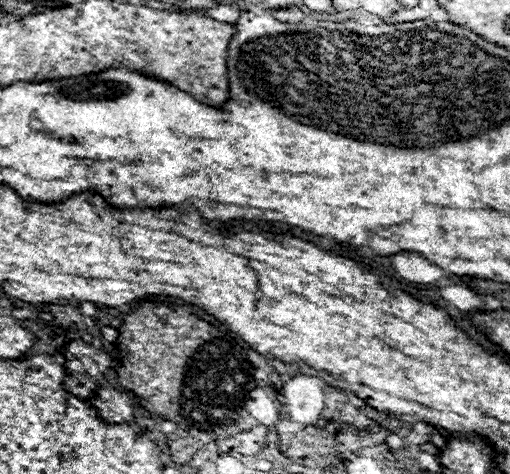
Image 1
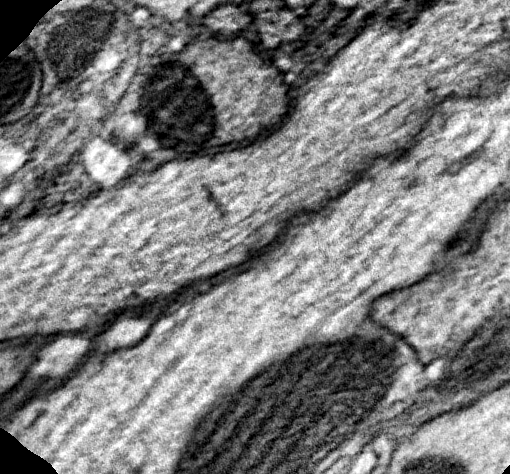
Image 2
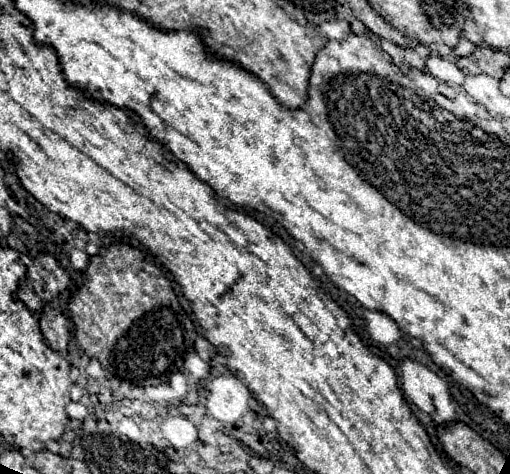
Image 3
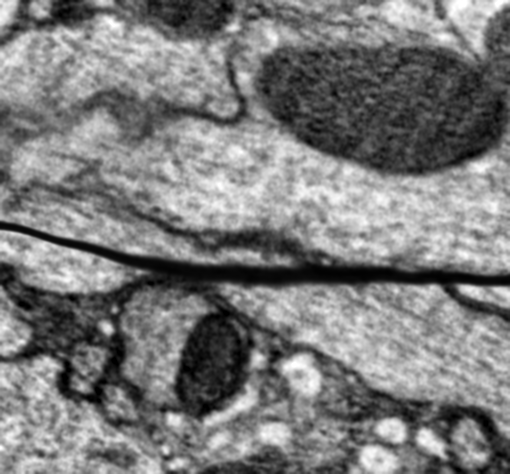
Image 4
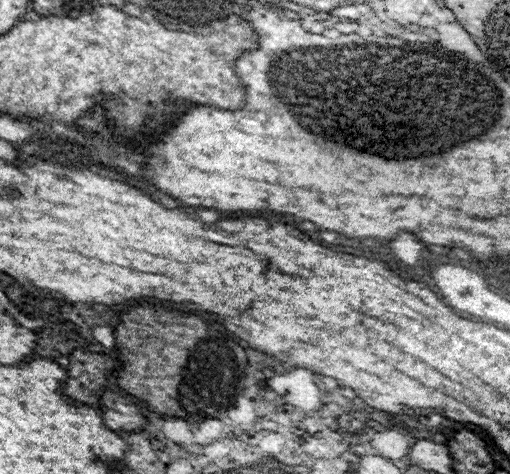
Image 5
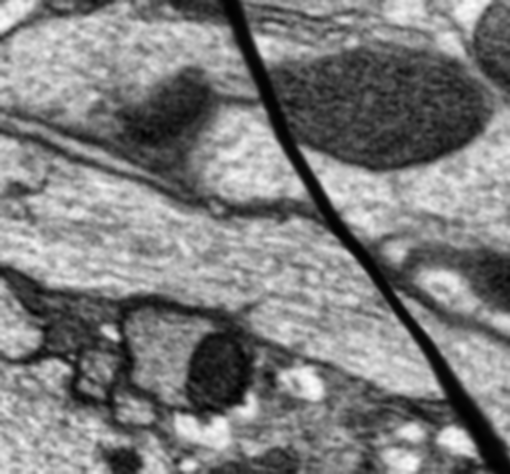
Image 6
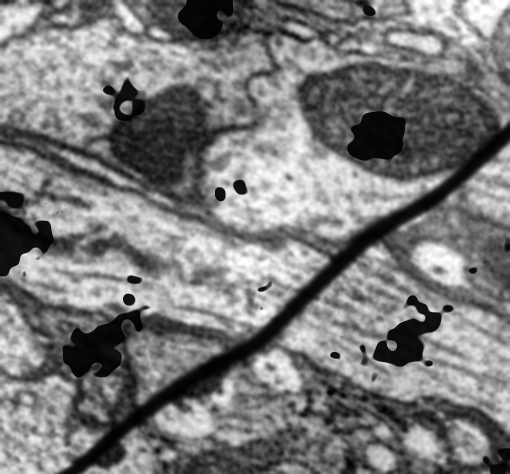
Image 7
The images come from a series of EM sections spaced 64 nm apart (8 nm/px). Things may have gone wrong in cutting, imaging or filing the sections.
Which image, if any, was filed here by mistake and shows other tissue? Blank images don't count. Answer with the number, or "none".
none

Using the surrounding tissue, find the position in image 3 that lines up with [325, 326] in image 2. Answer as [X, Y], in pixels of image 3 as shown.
[320, 145]

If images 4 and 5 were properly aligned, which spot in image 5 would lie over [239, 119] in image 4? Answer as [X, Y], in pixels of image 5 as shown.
[240, 107]

